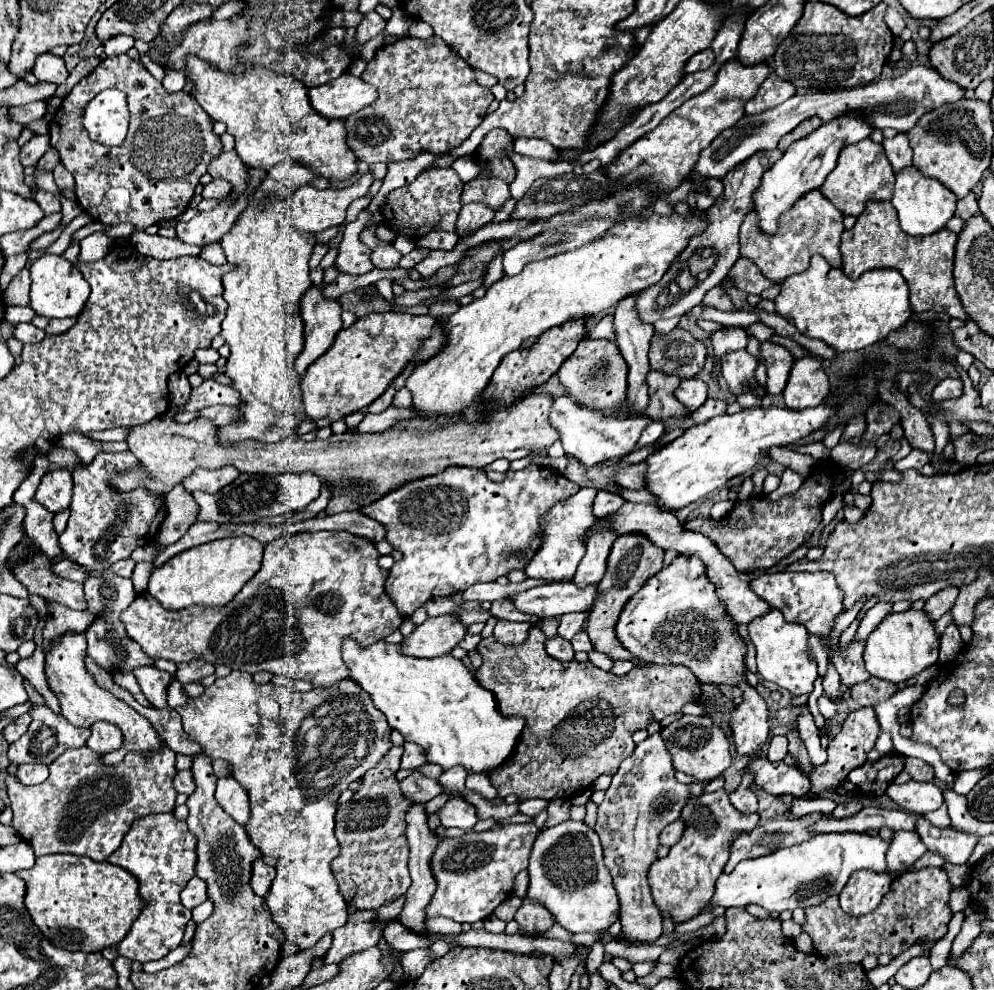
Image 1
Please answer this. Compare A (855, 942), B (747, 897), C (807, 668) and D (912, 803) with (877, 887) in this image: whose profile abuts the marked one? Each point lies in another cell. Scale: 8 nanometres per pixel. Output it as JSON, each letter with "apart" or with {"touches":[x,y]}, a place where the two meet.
{"A":{"touches":[869,911]},"B":{"touches":[857,871]},"C":"apart","D":"apart"}

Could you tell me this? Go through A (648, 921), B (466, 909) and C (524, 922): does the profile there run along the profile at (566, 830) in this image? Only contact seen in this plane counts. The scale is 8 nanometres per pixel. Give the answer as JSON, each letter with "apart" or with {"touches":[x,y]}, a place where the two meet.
{"A":{"touches":[609,871]},"B":{"touches":[531,849]},"C":{"touches":[544,907]}}

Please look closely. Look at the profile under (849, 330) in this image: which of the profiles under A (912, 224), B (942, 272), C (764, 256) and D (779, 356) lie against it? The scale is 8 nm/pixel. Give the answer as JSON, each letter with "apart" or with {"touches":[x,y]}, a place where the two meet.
{"A":"apart","B":{"touches":[882,268]},"C":{"touches":[809,265]},"D":"apart"}

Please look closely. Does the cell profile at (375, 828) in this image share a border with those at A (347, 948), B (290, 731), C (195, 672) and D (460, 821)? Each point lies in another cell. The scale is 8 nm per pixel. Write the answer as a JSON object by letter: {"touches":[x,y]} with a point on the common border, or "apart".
{"A":{"touches":[378,908]},"B":{"touches":[335,857]},"C":"apart","D":"apart"}

